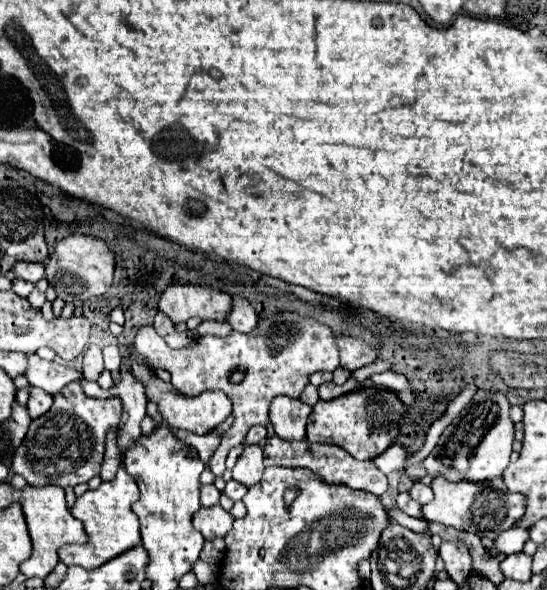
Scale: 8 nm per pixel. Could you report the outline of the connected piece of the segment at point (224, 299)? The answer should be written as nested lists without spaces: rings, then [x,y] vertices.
[[[169,286],[159,300],[159,310],[171,318],[173,324],[187,322],[189,318],[225,322],[231,314],[231,296],[219,290],[207,290],[201,286]]]

